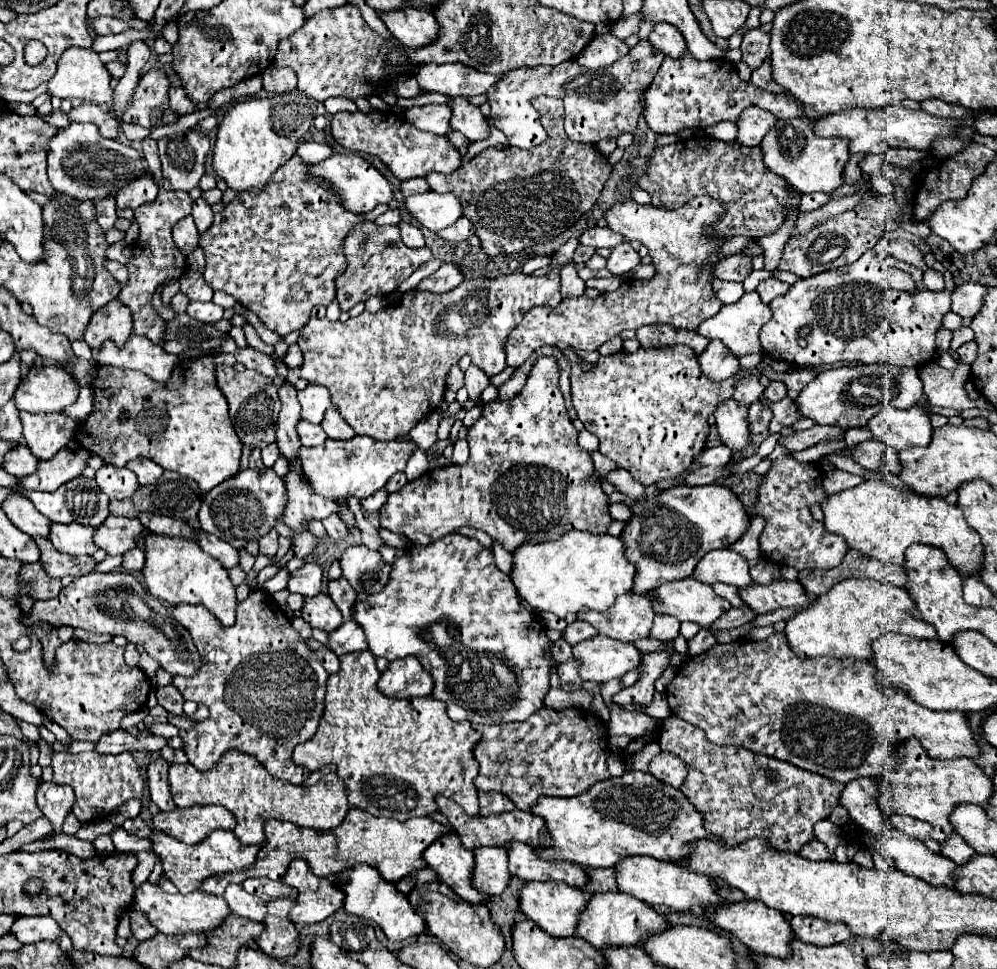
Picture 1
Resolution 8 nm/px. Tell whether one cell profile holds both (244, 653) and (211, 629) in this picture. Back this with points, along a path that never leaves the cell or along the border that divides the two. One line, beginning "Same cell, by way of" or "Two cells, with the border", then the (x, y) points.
Same cell, by way of (244, 651)

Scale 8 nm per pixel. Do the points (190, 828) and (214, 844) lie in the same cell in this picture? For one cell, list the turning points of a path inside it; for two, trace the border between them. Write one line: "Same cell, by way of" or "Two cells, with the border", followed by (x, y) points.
Two cells, with the border (155, 831), (166, 833), (168, 836), (177, 838), (180, 842), (190, 846), (203, 842), (214, 830), (233, 831)

